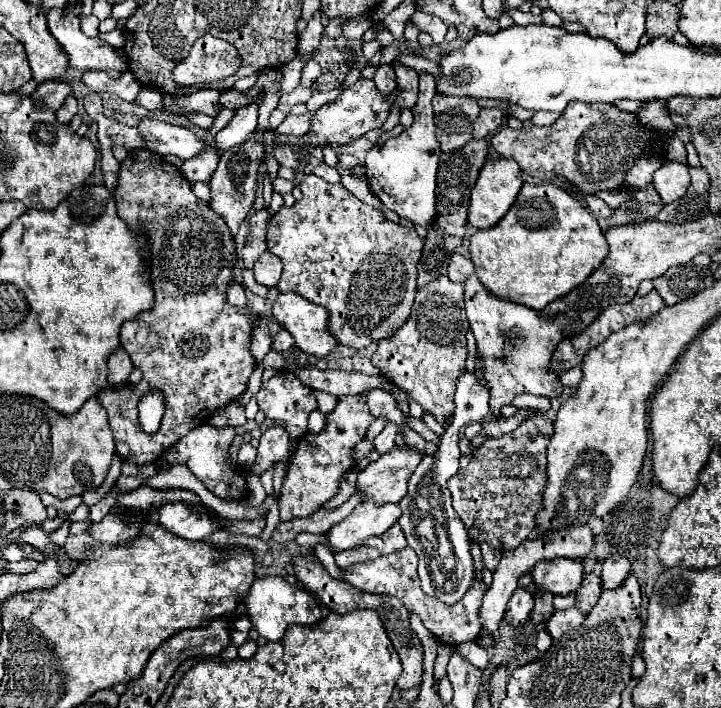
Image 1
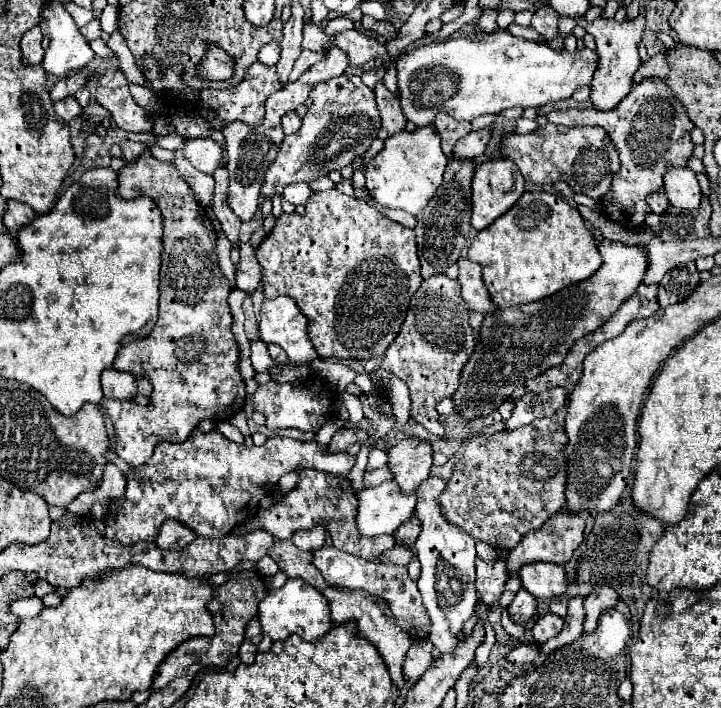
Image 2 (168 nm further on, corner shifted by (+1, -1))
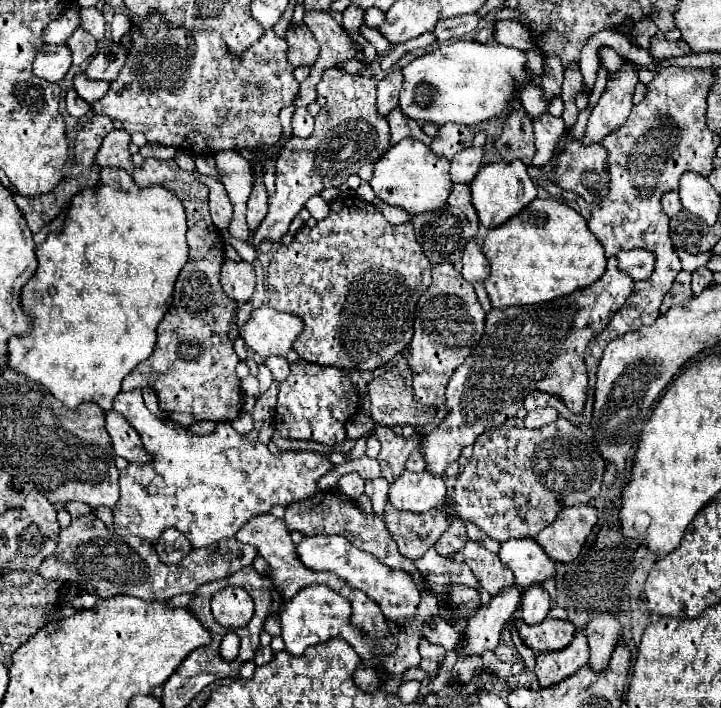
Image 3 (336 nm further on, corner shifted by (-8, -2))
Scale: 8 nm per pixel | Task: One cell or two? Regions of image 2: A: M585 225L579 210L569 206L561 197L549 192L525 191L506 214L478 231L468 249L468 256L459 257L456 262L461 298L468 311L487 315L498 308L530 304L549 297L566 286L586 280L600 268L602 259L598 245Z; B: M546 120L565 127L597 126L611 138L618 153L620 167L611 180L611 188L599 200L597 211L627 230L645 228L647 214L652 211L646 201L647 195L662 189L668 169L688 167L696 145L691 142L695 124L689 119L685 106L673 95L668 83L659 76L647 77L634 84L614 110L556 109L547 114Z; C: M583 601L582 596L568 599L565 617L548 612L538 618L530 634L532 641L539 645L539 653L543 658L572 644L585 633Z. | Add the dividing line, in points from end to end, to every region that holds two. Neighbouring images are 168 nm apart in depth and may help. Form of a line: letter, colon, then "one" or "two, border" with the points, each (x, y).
A: two, border (467, 257), (480, 266), (482, 283), (496, 308)
B: one
C: two, border (564, 617), (563, 626), (560, 631), (539, 645)

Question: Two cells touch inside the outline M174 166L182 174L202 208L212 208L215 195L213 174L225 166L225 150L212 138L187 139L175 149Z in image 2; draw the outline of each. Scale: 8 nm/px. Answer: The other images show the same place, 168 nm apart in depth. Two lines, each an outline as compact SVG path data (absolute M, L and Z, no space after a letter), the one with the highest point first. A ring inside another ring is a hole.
M212 138L187 139L184 145L184 155L194 168L203 174L213 175L216 169L225 166L225 150Z
M183 144L176 148L174 152L174 166L182 174L183 180L193 190L196 202L204 209L212 208L213 197L215 195L213 175L203 174L203 172L193 167L184 155Z

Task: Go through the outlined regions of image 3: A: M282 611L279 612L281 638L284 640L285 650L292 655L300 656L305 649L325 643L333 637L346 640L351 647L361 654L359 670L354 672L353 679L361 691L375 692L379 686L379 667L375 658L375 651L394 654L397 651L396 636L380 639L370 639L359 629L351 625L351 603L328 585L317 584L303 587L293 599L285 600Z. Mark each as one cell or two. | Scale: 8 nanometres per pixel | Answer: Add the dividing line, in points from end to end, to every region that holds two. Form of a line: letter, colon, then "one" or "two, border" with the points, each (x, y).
A: one

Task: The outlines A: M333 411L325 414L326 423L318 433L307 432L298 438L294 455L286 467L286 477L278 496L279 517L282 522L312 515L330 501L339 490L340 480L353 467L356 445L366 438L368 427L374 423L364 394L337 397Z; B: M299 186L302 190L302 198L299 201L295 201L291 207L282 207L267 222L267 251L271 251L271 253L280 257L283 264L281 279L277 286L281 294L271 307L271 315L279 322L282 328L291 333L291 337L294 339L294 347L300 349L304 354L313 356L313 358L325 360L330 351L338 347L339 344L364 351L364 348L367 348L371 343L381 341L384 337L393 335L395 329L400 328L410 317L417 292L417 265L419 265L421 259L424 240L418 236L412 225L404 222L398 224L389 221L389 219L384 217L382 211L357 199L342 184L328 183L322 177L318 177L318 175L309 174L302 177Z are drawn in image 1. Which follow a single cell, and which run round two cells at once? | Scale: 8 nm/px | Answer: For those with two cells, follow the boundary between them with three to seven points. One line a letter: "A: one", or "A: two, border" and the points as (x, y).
A: one
B: two, border (281, 293), (284, 291), (297, 292), (324, 307), (329, 313), (328, 327), (339, 343)

